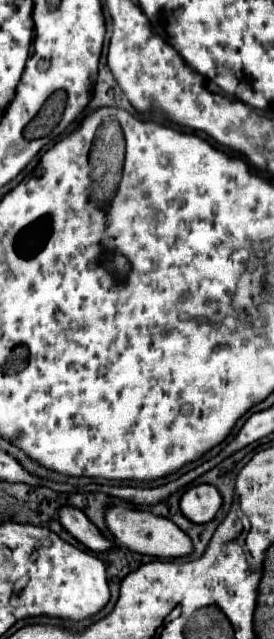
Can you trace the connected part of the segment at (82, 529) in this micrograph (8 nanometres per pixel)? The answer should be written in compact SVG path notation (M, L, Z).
M62 508L60 510L60 524L76 538L80 540L88 550L92 552L106 552L116 546L116 542L104 538L100 530L78 510L78 508Z

